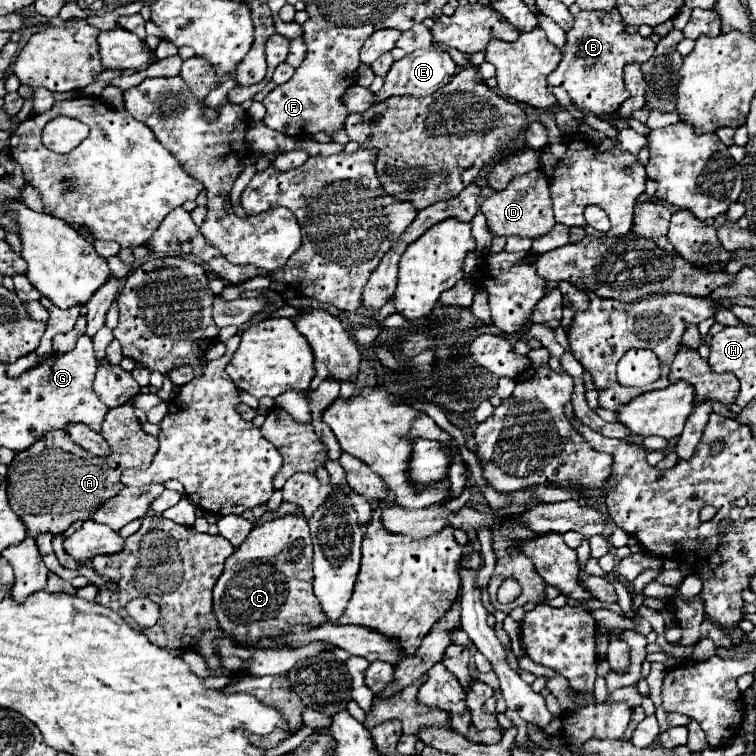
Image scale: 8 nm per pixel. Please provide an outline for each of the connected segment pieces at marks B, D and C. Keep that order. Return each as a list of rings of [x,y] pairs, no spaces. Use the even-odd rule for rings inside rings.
[[[579,11],[575,15],[575,25],[567,33],[567,45],[563,49],[563,61],[549,75],[549,85],[563,87],[577,109],[589,111],[597,117],[617,113],[619,105],[629,97],[623,85],[623,67],[627,63],[643,63],[651,59],[655,43],[643,39],[639,33],[627,33],[617,11]]]
[[[539,169],[515,177],[505,191],[493,193],[481,203],[481,213],[487,217],[487,223],[493,235],[505,235],[505,237],[519,235],[519,237],[531,237],[531,239],[547,235],[555,225],[547,177],[543,177]]]
[[[285,515],[253,527],[247,539],[225,561],[225,571],[213,589],[213,611],[219,621],[219,627],[229,637],[249,639],[249,645],[255,645],[255,641],[259,641],[259,637],[263,635],[279,637],[279,633],[287,633],[287,629],[293,629],[295,625],[319,625],[327,621],[313,593],[311,559],[313,559],[313,545],[305,517]]]

